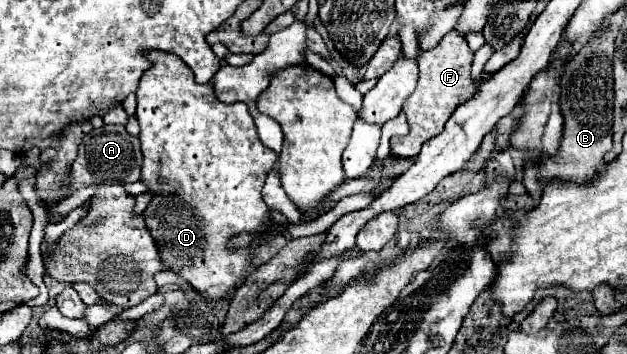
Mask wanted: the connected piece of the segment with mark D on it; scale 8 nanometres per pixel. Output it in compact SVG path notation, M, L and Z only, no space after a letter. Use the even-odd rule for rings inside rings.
M148 51L148 59L152 61L152 67L142 75L136 91L136 117L140 121L138 139L142 143L144 155L140 181L154 191L154 199L148 203L142 217L146 229L158 245L164 269L180 275L210 301L220 301L246 281L252 259L270 239L270 209L262 199L262 187L278 155L260 143L254 119L244 103L218 101L214 87L210 83L198 85L186 63L172 53ZM240 233L250 233L254 239L248 247L230 249L230 239L238 237Z

